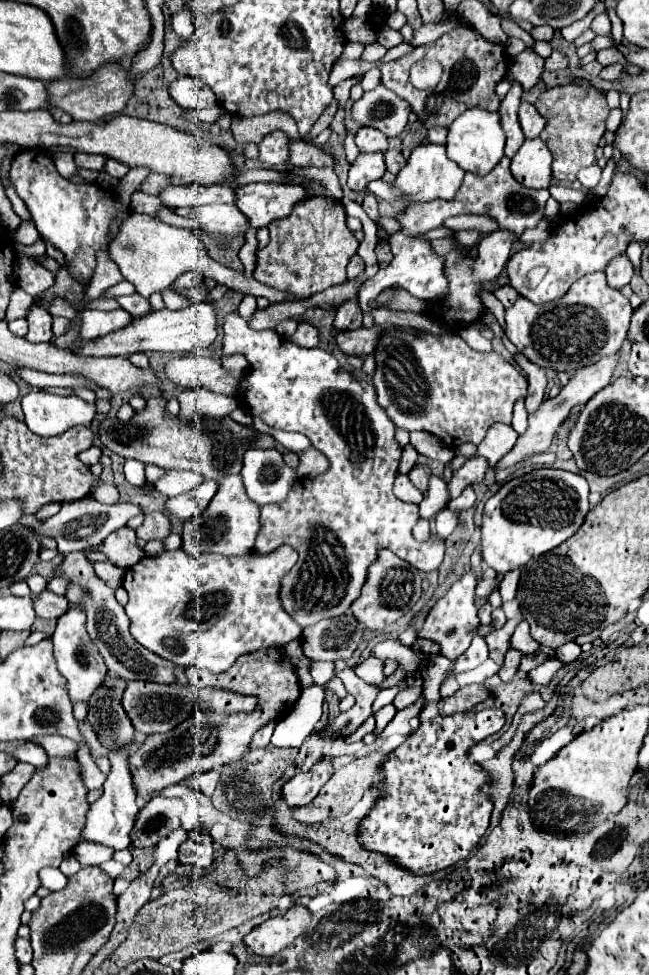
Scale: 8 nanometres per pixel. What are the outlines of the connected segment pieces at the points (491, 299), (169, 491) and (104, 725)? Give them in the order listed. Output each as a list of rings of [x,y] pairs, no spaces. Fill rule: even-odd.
[[[481,291],[480,298],[483,300],[483,304],[489,309],[496,317],[501,328],[505,326],[505,308],[502,303],[495,297],[492,292]]]
[[[168,469],[156,483],[154,489],[168,495],[168,497],[176,497],[180,493],[186,493],[190,489],[194,489],[196,485],[202,483],[202,477],[198,473],[192,471],[180,471],[180,469]]]
[[[106,677],[104,685],[100,685],[88,701],[88,723],[96,729],[100,741],[108,749],[126,747],[134,741],[134,727],[122,707],[126,683],[128,681],[122,677]]]

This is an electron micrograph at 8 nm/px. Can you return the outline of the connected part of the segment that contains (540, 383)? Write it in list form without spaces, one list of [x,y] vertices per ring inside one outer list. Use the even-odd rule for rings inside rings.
[[[524,355],[514,357],[516,363],[526,371],[528,375],[528,395],[526,395],[526,409],[528,413],[534,413],[536,407],[544,401],[544,389],[546,389],[546,371],[534,363],[530,363]]]

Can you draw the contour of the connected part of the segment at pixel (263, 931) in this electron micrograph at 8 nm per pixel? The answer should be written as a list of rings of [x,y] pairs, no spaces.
[[[294,905],[284,915],[272,917],[262,925],[254,927],[244,937],[244,943],[256,955],[274,957],[284,947],[292,945],[306,931],[306,925],[310,921],[312,921],[312,913],[304,905]]]

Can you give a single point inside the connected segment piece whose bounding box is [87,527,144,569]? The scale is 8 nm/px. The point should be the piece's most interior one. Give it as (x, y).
(120, 547)

